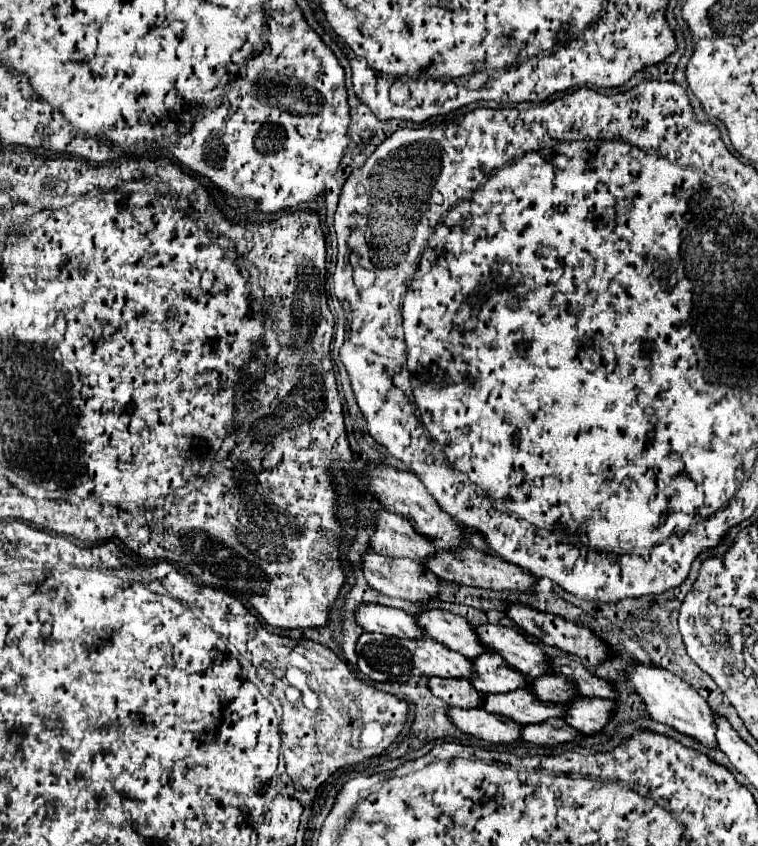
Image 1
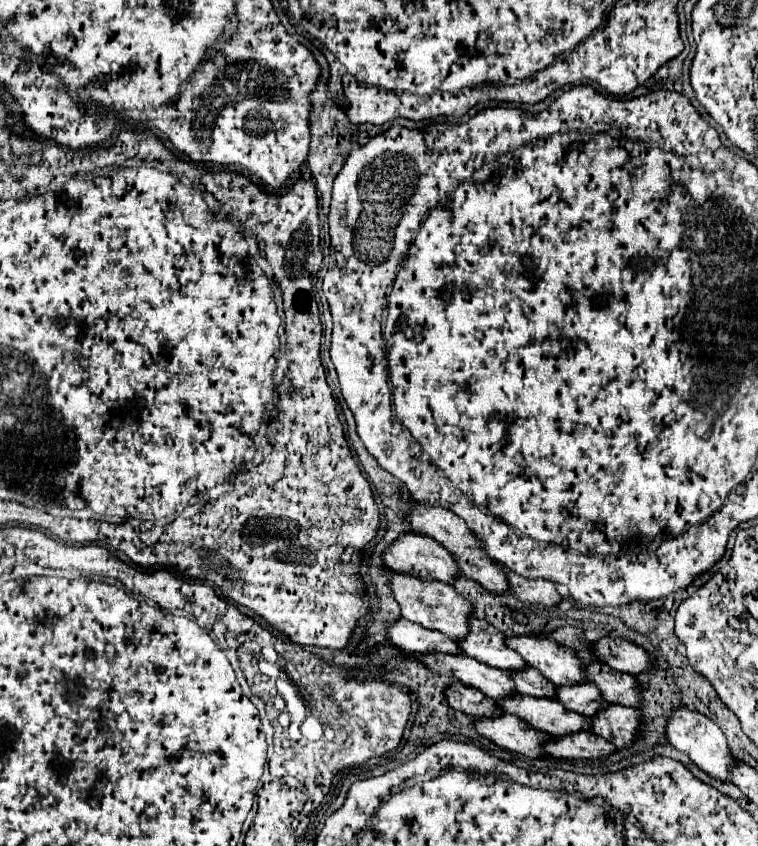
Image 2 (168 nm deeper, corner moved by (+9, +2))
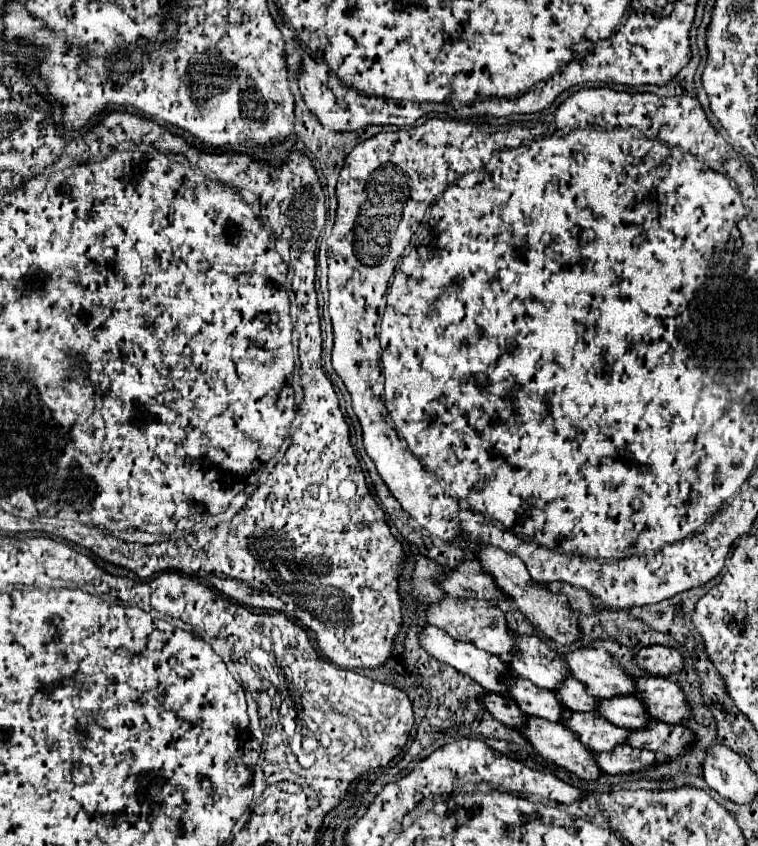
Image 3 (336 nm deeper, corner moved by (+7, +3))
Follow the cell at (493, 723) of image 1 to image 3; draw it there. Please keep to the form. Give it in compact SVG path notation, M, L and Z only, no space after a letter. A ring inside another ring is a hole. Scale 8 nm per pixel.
M527 717L527 727L521 727L519 733L545 761L565 767L587 781L593 781L601 775L601 769L595 765L591 751L583 747L573 731L561 727L559 723Z

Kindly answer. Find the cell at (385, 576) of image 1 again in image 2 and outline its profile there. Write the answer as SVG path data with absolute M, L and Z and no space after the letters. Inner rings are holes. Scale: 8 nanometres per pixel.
M393 572L391 588L393 588L395 600L401 606L405 620L417 622L429 630L443 632L453 640L461 640L469 634L469 618L473 612L473 604L467 598L463 598L451 584L441 584L437 580L417 580L415 576Z

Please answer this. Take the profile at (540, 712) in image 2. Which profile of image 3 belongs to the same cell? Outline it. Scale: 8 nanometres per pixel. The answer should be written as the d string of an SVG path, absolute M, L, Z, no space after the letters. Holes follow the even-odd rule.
M573 711L569 719L561 721L561 725L575 731L579 735L579 741L593 751L609 751L617 743L623 743L629 733L627 729L615 727L613 723L595 713Z

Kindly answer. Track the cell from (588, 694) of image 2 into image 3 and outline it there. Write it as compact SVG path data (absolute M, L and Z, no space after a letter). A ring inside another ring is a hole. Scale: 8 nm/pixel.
M617 697L617 699L599 699L599 717L625 727L625 729L641 729L651 719L643 709L641 701L635 697Z

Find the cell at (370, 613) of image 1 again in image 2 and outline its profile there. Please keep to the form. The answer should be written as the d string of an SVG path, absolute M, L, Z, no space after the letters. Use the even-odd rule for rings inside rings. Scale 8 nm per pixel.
M405 618L397 620L387 628L389 638L395 646L399 646L403 652L417 652L417 654L453 654L461 656L463 650L457 646L455 640L441 632L433 632L427 628L421 628L415 622L407 622Z

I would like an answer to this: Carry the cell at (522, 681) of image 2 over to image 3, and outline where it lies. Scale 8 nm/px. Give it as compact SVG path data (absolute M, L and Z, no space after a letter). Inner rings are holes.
M571 675L563 681L563 687L557 687L553 693L559 699L559 703L563 703L571 711L595 711L597 709L597 699L587 695L583 685Z

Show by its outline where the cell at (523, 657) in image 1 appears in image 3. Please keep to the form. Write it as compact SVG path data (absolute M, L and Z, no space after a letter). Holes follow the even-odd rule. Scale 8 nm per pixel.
M581 647L567 653L565 659L567 667L571 667L571 675L579 679L587 687L587 693L597 699L631 695L635 691L633 679L621 671L619 663L615 663L603 647Z

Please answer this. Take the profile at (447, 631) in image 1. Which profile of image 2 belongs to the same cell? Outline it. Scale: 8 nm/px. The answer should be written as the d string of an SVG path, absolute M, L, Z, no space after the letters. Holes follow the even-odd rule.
M471 620L473 632L469 632L469 640L459 640L465 654L501 670L521 672L527 668L527 662L511 648L505 646L505 634L491 626L487 620Z

